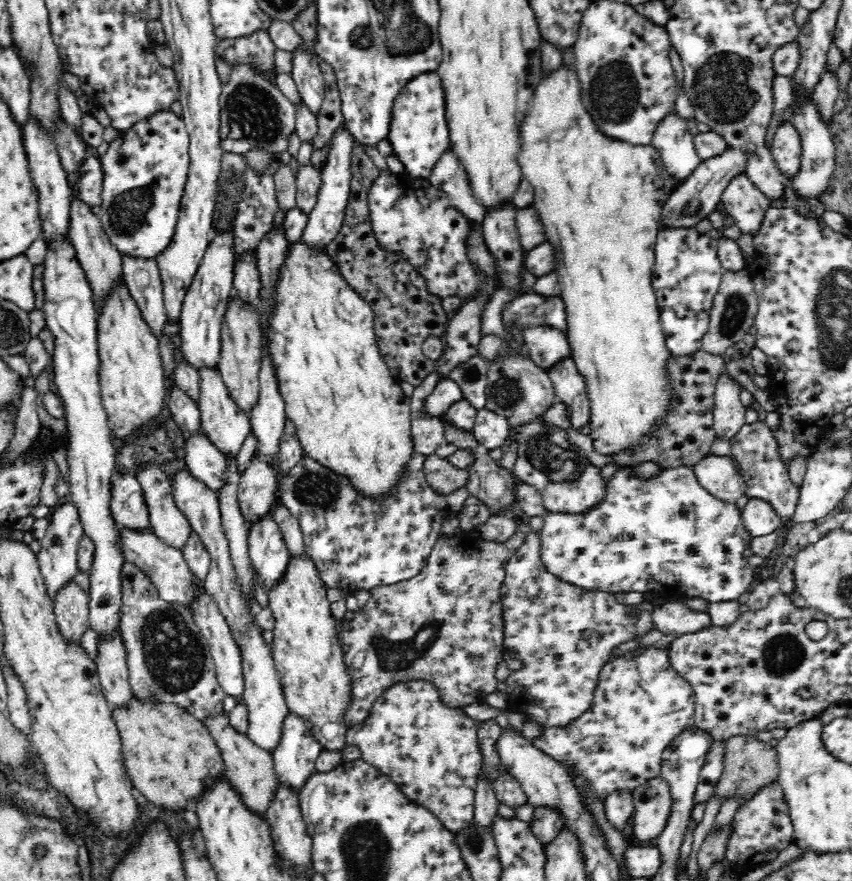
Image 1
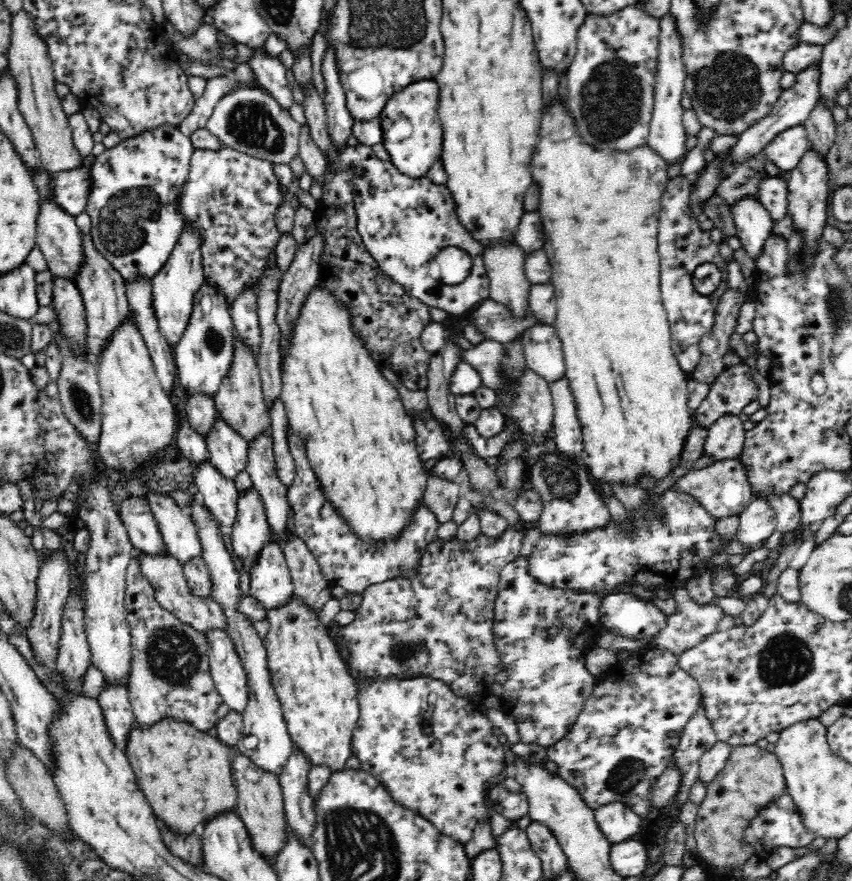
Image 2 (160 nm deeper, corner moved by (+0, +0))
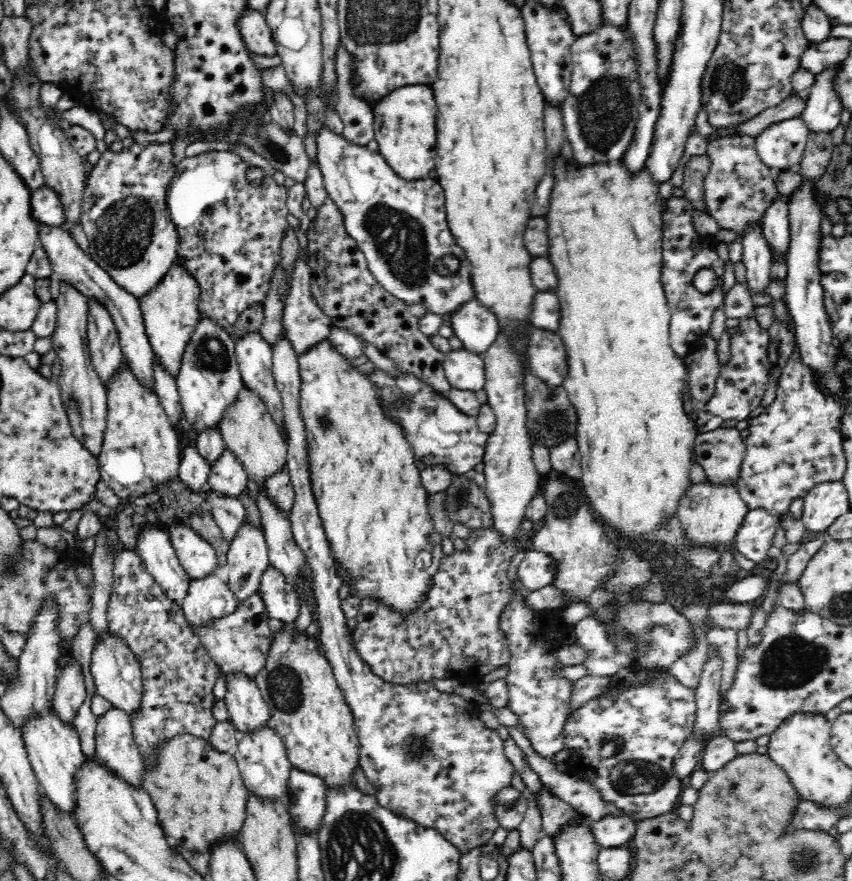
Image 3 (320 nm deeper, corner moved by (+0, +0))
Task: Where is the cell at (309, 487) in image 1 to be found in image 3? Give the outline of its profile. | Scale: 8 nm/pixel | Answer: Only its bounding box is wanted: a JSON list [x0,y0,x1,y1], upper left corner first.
[235,332,282,429]

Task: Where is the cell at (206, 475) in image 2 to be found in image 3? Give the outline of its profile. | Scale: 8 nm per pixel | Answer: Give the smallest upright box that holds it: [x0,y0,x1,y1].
[205,488,246,542]

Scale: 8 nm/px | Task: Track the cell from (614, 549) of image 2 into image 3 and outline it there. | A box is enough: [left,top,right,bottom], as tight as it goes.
[517,551,556,592]

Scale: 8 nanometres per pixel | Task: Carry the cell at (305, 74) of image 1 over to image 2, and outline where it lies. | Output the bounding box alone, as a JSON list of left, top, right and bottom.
[302,87,490,317]

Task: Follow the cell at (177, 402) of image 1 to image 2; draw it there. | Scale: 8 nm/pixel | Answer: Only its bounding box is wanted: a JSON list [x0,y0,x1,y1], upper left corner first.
[174,419,209,467]

